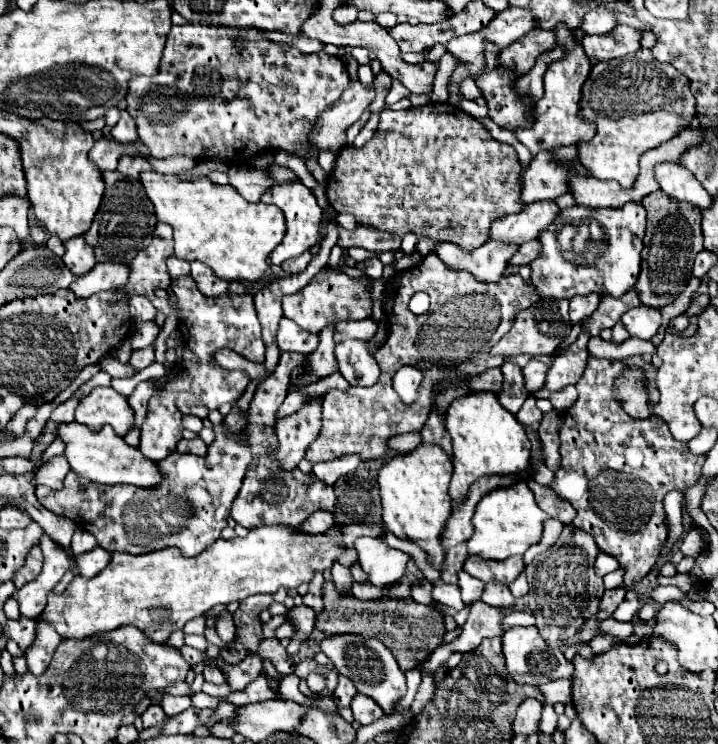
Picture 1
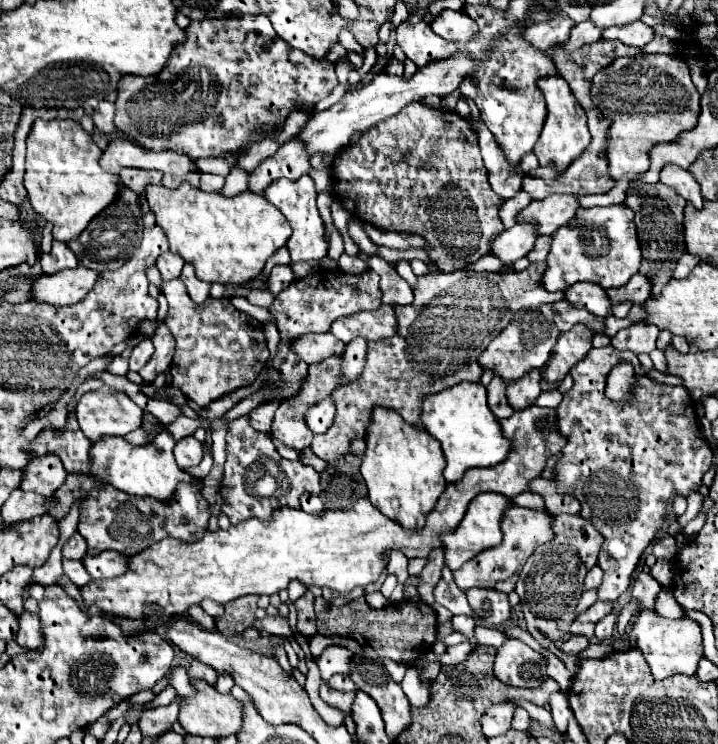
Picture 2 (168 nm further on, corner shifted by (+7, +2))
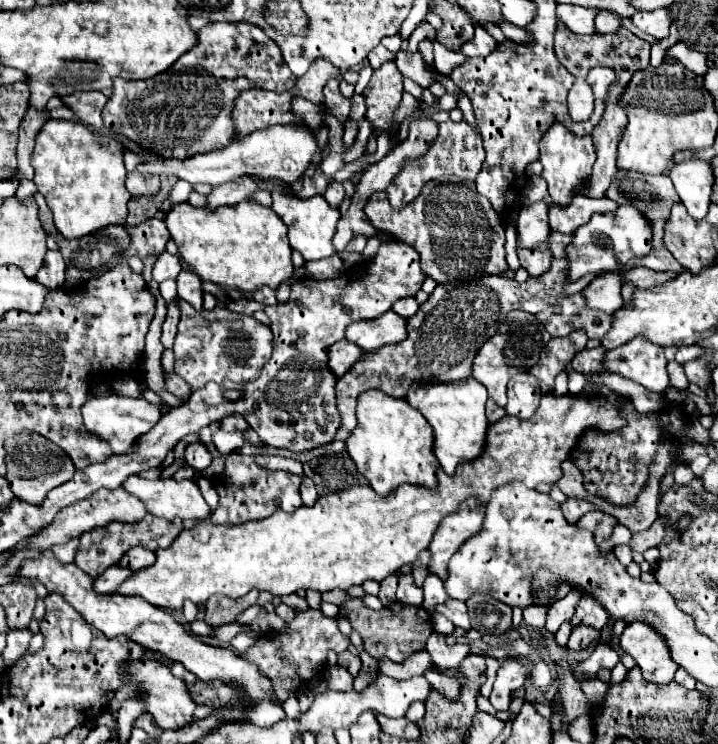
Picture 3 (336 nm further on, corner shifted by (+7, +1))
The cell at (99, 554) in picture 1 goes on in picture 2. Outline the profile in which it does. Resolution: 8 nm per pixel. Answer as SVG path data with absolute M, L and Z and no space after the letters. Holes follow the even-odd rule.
M101 552L97 556L85 556L83 564L87 568L87 572L91 574L91 578L115 578L121 576L127 566L129 566L129 558L119 554L119 552Z

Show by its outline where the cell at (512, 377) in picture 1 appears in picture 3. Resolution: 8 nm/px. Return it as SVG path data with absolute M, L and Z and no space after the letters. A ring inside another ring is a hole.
M487 399L487 419L489 419L489 423L495 423L495 421L503 419L505 415L507 415L505 409L501 409L499 405L495 405L495 401Z

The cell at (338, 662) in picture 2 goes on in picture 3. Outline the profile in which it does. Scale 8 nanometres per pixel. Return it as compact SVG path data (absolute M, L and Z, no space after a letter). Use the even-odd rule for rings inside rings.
M343 651L343 653L339 653L339 657L337 657L337 665L343 665L353 677L357 677L357 673L359 673L359 669L361 669L361 659L355 657L355 655L349 653L349 651Z

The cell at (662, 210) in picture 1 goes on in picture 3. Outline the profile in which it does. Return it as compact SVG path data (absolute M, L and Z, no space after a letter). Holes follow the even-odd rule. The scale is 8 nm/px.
M617 171L617 177L613 179L613 185L607 189L607 197L613 199L619 205L633 205L641 209L641 213L649 219L651 229L653 229L653 247L665 247L663 235L665 235L665 225L671 215L671 209L675 203L679 203L677 191L673 189L673 183L669 181L667 175L643 175L643 173L621 173Z

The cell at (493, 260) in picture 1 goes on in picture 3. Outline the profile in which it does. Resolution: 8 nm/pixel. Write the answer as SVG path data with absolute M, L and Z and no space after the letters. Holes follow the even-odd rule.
M545 201L527 205L521 209L517 219L517 239L523 249L533 249L547 241L551 233L547 225L547 209L549 205Z

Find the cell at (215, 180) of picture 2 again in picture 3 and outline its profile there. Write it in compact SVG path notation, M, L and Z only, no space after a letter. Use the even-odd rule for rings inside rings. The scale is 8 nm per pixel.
M177 181L177 185L173 187L169 199L171 201L187 201L187 197L191 195L191 191L193 191L193 187L187 181Z

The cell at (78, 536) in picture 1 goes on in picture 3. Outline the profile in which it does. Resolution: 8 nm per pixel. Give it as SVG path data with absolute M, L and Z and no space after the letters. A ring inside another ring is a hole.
M73 539L73 541L65 543L65 545L55 545L51 551L61 563L73 563L77 549L79 549L79 539Z

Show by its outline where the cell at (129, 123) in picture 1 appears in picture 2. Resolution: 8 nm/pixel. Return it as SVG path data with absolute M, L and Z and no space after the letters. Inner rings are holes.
M101 100L101 104L95 108L95 112L93 112L93 122L95 122L95 126L97 126L97 130L101 132L101 134L113 134L115 132L115 124L113 124L113 114L115 114L115 106L111 104L111 102L105 102L105 100Z

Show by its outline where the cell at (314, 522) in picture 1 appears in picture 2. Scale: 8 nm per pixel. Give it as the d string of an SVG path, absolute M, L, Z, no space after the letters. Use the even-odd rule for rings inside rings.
M304 493L300 497L300 507L303 511L309 512L309 514L319 514L323 510L323 502L321 502L319 496Z

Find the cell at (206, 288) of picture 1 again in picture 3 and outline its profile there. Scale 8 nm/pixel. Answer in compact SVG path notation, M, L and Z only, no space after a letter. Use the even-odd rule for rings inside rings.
M181 269L179 277L177 277L177 293L181 299L189 301L197 311L203 307L203 289L201 289L201 279L189 271L189 269Z

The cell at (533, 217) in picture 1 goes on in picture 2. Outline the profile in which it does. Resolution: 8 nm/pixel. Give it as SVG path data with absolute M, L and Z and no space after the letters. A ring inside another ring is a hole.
M547 196L543 200L533 200L519 216L517 222L537 222L541 234L553 234L557 228L571 224L575 212L579 210L579 200L575 196Z

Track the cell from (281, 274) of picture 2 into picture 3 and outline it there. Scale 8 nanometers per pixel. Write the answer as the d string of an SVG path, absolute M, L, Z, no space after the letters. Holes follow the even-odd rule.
M265 285L265 287L261 287L261 289L257 289L253 297L255 297L255 301L259 301L259 303L263 303L263 305L273 305L273 303L277 303L275 291L273 291L273 289L269 289L267 285Z

